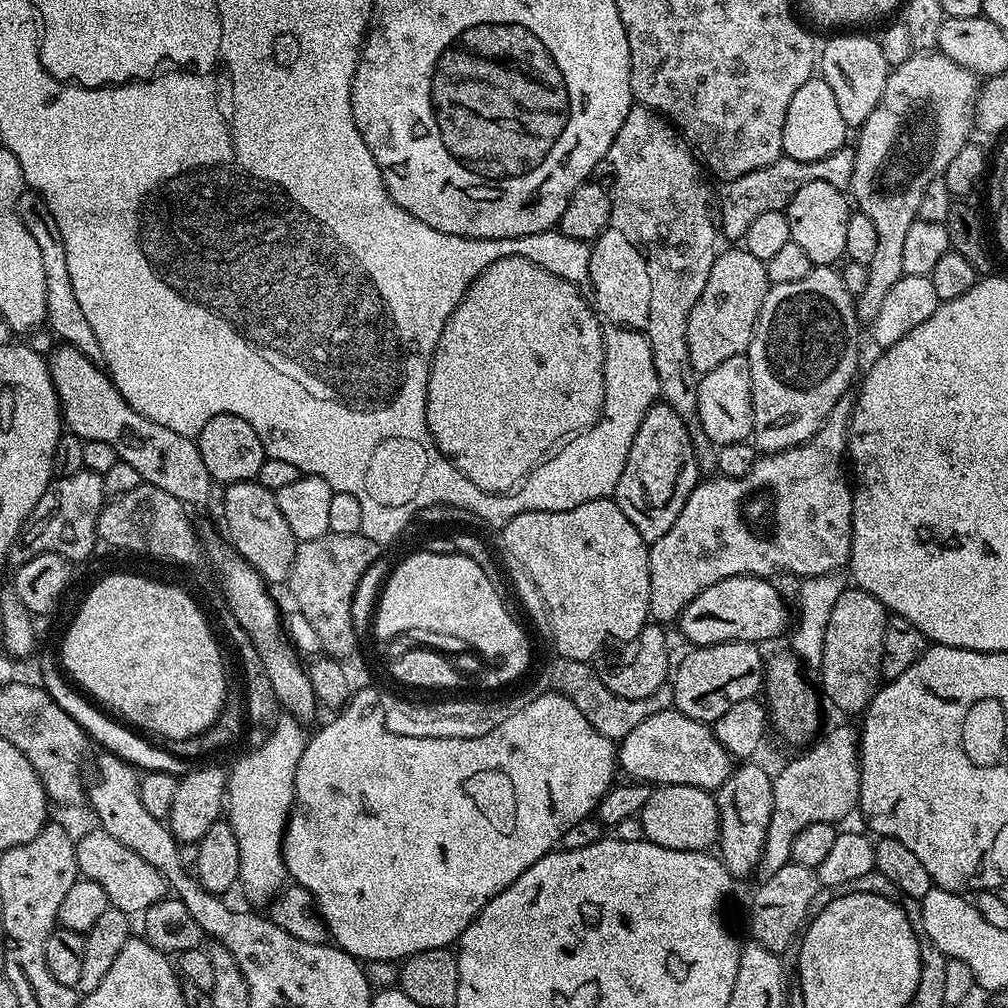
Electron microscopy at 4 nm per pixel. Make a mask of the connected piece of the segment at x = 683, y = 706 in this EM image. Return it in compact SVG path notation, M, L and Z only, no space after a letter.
M728 640L724 644L710 644L696 646L691 649L689 656L680 660L680 665L675 665L674 675L671 677L672 702L676 711L686 714L695 720L711 722L722 718L730 706L743 700L753 699L761 691L764 682L765 657L760 657L760 652L755 643L746 640Z

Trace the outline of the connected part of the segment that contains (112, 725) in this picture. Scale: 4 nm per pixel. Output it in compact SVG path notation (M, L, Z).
M55 651L46 652L40 658L40 678L41 685L50 694L52 698L57 702L58 706L70 715L74 721L78 722L81 729L88 738L96 745L100 746L103 751L110 752L118 757L120 760L124 760L132 767L138 769L142 772L156 772L156 773L169 773L174 777L182 777L188 774L190 770L190 764L187 759L180 758L172 753L170 753L165 747L160 746L158 748L156 745L148 742L141 733L138 733L135 729L124 725L121 721L114 721L114 719L109 713L106 713L103 709L100 709L93 701L90 701L85 695L82 695L75 687L64 677L63 671L61 670L58 656Z

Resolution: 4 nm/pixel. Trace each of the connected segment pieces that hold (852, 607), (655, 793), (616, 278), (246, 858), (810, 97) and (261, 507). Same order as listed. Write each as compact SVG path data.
M855 586L845 587L838 602L834 602L834 610L830 610L830 622L826 622L826 638L818 672L823 699L827 703L829 700L838 711L863 713L876 696L876 689L881 687L880 667L889 619L888 609L878 602L878 598Z
M661 784L653 787L646 798L646 806L642 806L640 811L639 824L644 831L641 832L643 839L670 850L706 852L720 838L720 811L715 795L698 786Z
M610 214L606 230L591 245L590 274L588 284L592 288L591 299L597 313L609 325L633 329L645 336L652 337L652 260L648 260L648 248L628 236L620 224L616 224L616 215Z
M287 714L281 715L272 725L268 736L253 752L248 752L226 776L226 819L234 830L234 838L238 838L238 858L240 859L239 883L256 900L267 901L275 897L286 884L284 871L284 829L288 826L288 818L292 814L292 806L296 803L294 778L298 770L298 758L302 758L302 750L306 743L305 725Z
M823 78L802 82L794 98L790 98L790 106L786 110L786 126L782 134L783 155L801 162L821 160L834 150L845 147L847 140L844 139L848 135L850 135L848 123L842 118L838 102L834 98L834 90L830 90L828 83Z
M257 479L234 482L223 492L224 524L228 527L231 547L269 585L283 585L292 575L298 541L290 534L290 525L282 518L282 510L278 510L276 494L266 490Z

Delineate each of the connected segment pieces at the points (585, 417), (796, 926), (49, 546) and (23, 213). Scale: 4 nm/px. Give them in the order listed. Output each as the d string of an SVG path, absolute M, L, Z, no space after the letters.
M507 256L489 264L485 272L468 287L458 306L445 322L442 334L436 343L428 366L428 385L426 386L426 422L438 450L459 472L478 490L489 494L508 494L542 462L560 454L566 442L574 442L587 428L593 428L600 418L604 405L604 333L600 328L602 320L594 311L593 305L580 297L581 289L550 274L541 265L530 262L526 256Z
M789 862L786 866L782 866L782 870L778 870L778 874L760 880L757 885L756 893L752 896L752 905L748 908L748 928L752 931L751 939L766 950L784 954L784 951L791 946L792 939L794 944L798 933L809 919L807 906L810 905L810 898L813 898L815 892L821 887L820 879L816 877L813 869Z
M85 467L81 472L69 476L57 475L48 484L46 493L42 494L19 534L15 536L7 565L17 568L38 554L54 552L69 562L86 559L98 545L96 527L105 503L104 478L97 472L91 472Z
M26 190L20 195L20 217L26 230L30 230L34 242L38 242L38 250L42 250L42 266L46 266L47 327L57 341L86 354L90 362L103 365L102 346L98 346L98 337L90 327L90 322L86 322L86 314L82 314L78 298L74 298L74 286L70 286L70 270L66 270L66 246L62 242L62 234L58 234L58 222L54 222L54 214L50 214L50 206L46 206L39 192Z

